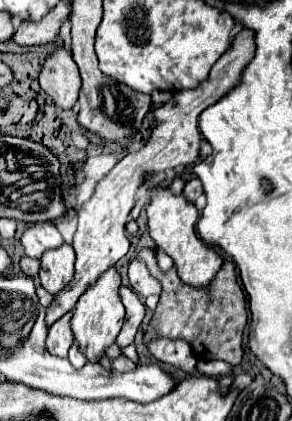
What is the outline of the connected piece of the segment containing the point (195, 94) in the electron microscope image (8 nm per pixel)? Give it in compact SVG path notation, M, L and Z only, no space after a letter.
M243 28L235 38L231 48L219 58L219 62L211 68L209 78L195 90L179 90L173 98L155 108L153 116L157 126L151 132L149 142L137 152L125 156L95 188L91 200L87 200L77 212L77 230L73 234L73 248L77 252L75 276L71 284L67 284L59 294L55 294L51 306L47 308L47 326L59 320L65 312L73 310L83 292L97 282L97 278L107 272L119 258L123 258L129 250L129 238L125 236L127 218L135 206L135 194L143 188L145 180L153 174L161 174L165 170L175 170L177 166L189 166L201 160L201 130L197 126L199 114L221 100L229 90L233 90L241 82L241 72L255 56L255 32Z

